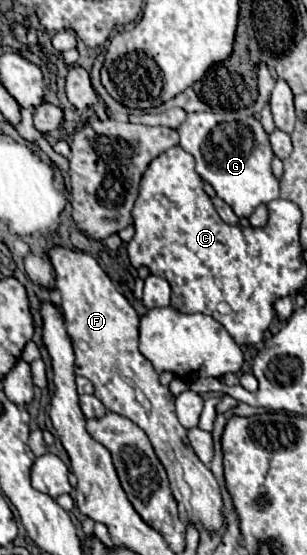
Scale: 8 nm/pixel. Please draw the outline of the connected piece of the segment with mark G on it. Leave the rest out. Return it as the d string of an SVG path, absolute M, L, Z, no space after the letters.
M232 110L188 114L178 128L180 146L196 158L196 172L210 182L216 194L232 206L240 218L248 218L258 204L268 204L280 196L278 180L270 170L274 158L268 134L254 116L234 116Z

